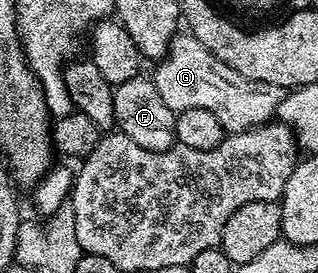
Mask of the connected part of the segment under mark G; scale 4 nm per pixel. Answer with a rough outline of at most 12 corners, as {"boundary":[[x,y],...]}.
{"boundary":[[179,33],[152,80],[226,133],[271,122],[284,88],[236,73]]}

